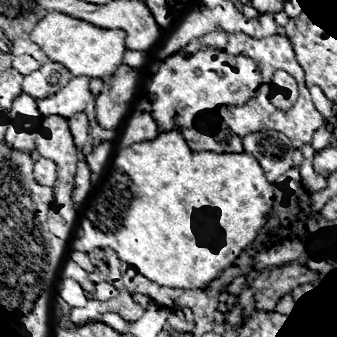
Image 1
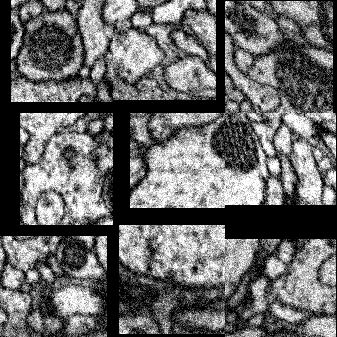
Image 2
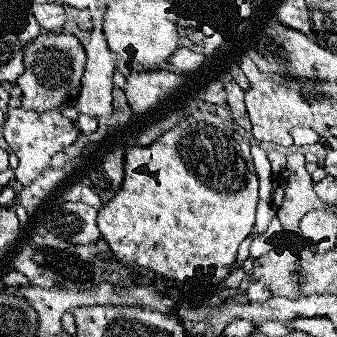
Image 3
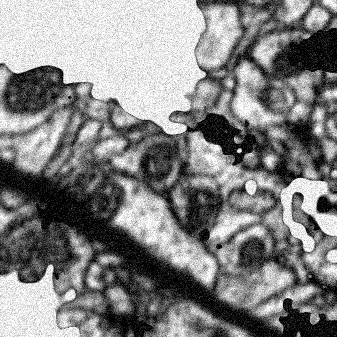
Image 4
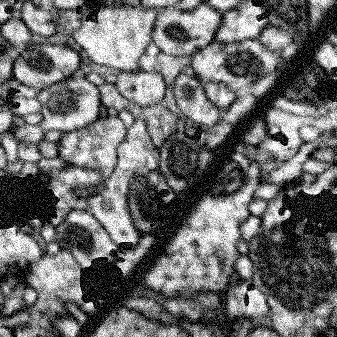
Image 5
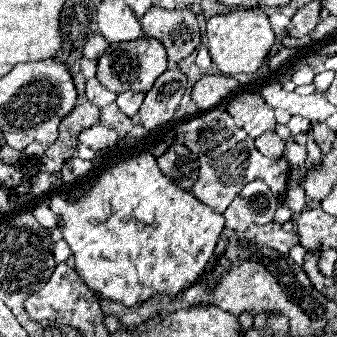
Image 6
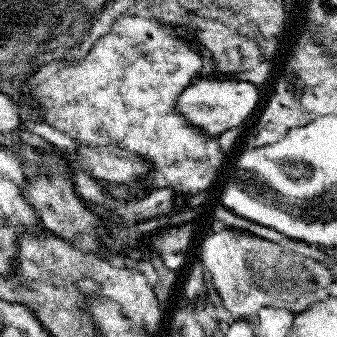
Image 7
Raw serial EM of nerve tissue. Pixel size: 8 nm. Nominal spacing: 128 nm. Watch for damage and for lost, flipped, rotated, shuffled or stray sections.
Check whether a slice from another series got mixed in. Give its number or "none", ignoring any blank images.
7

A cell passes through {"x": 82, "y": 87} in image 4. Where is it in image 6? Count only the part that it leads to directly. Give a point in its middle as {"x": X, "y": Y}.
{"x": 100, "y": 96}

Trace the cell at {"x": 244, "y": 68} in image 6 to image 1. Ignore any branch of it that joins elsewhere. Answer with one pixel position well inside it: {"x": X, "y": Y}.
{"x": 88, "y": 50}

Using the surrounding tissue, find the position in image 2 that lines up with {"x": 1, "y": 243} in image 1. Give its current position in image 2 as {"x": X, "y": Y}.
{"x": 321, "y": 71}

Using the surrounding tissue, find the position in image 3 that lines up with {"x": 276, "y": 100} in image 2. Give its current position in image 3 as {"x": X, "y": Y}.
{"x": 267, "y": 88}

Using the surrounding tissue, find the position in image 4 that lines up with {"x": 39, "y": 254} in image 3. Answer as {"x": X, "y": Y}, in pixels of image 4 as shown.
{"x": 269, "y": 290}

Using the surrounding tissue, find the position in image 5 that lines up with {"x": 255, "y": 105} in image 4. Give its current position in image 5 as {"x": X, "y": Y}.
{"x": 81, "y": 99}

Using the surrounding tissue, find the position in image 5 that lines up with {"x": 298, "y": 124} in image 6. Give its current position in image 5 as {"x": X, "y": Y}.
{"x": 29, "y": 150}

